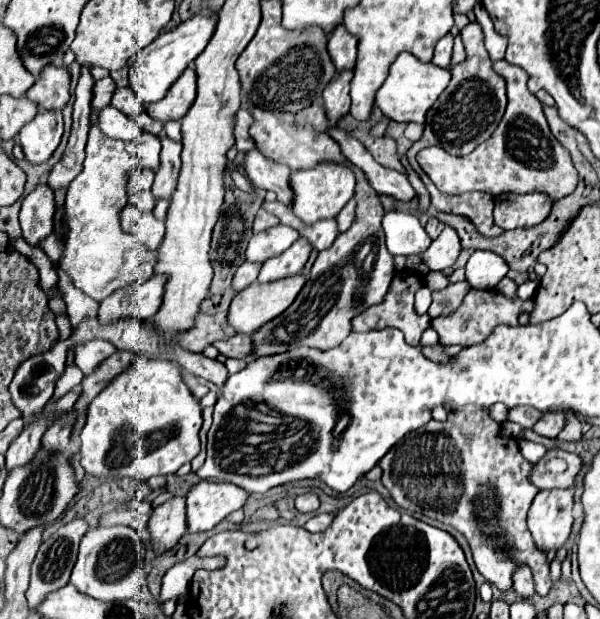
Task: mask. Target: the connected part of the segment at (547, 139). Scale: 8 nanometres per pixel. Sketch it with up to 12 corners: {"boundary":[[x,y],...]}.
{"boundary":[[498,60],[508,108],[460,158],[420,168],[446,194],[572,194],[578,172],[522,68]]}

